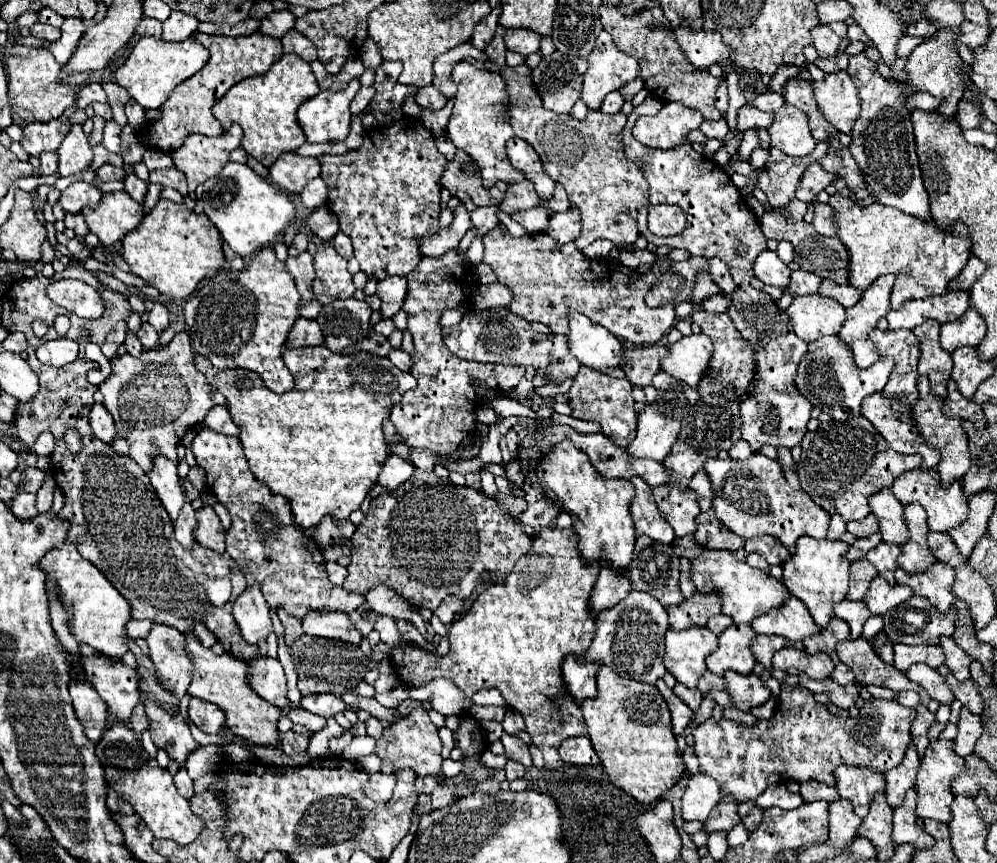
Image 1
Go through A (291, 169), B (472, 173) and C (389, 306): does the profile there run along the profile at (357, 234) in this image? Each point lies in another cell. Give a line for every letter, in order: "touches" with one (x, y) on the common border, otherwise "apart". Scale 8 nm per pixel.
A: touches (320, 165)
B: touches (443, 173)
C: touches (390, 276)

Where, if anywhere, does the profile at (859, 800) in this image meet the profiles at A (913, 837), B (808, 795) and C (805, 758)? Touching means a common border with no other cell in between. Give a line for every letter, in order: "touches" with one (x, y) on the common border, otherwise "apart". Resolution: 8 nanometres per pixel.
A: apart
B: touches (837, 792)
C: touches (855, 765)

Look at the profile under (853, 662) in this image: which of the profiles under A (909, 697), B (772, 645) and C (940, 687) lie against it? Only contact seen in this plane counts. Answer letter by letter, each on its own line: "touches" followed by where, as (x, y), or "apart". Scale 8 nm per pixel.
A: touches (912, 690)
B: apart
C: touches (919, 684)

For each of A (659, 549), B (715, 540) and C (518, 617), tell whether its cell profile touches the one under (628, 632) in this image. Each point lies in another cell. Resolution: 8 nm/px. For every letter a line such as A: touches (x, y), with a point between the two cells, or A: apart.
A: touches (652, 595)
B: apart
C: touches (595, 633)

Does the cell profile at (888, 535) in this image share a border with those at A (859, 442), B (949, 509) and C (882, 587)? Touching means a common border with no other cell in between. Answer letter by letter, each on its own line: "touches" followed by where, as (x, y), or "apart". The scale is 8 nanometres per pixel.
A: touches (873, 494)
B: touches (897, 497)
C: apart

